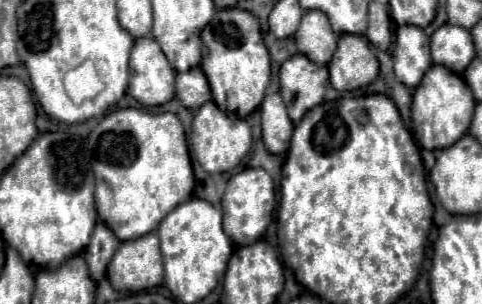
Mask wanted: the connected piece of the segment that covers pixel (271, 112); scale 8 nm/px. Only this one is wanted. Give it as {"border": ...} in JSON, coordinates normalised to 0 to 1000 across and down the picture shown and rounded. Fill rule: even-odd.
{"border":[[[554,309],[541,342],[546,467],[562,507],[591,507],[608,434],[608,401],[595,382],[595,355],[579,309]]]}

